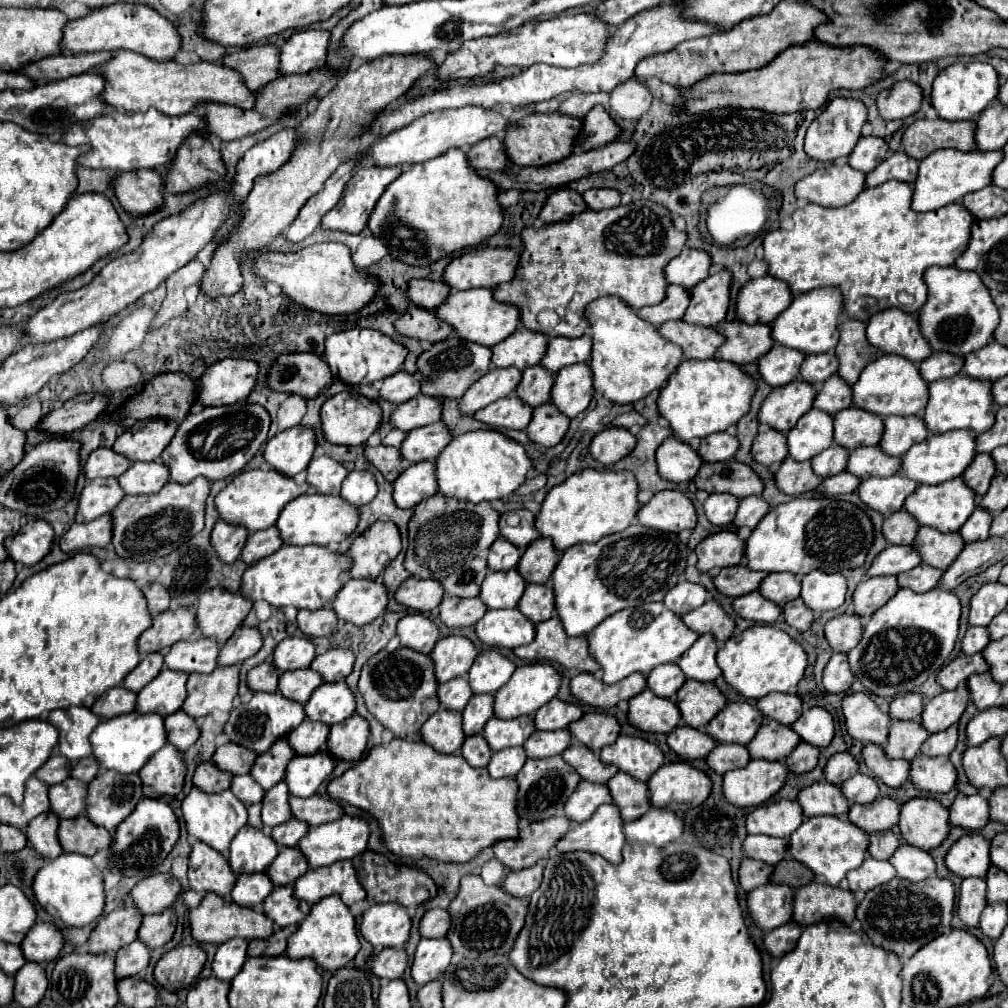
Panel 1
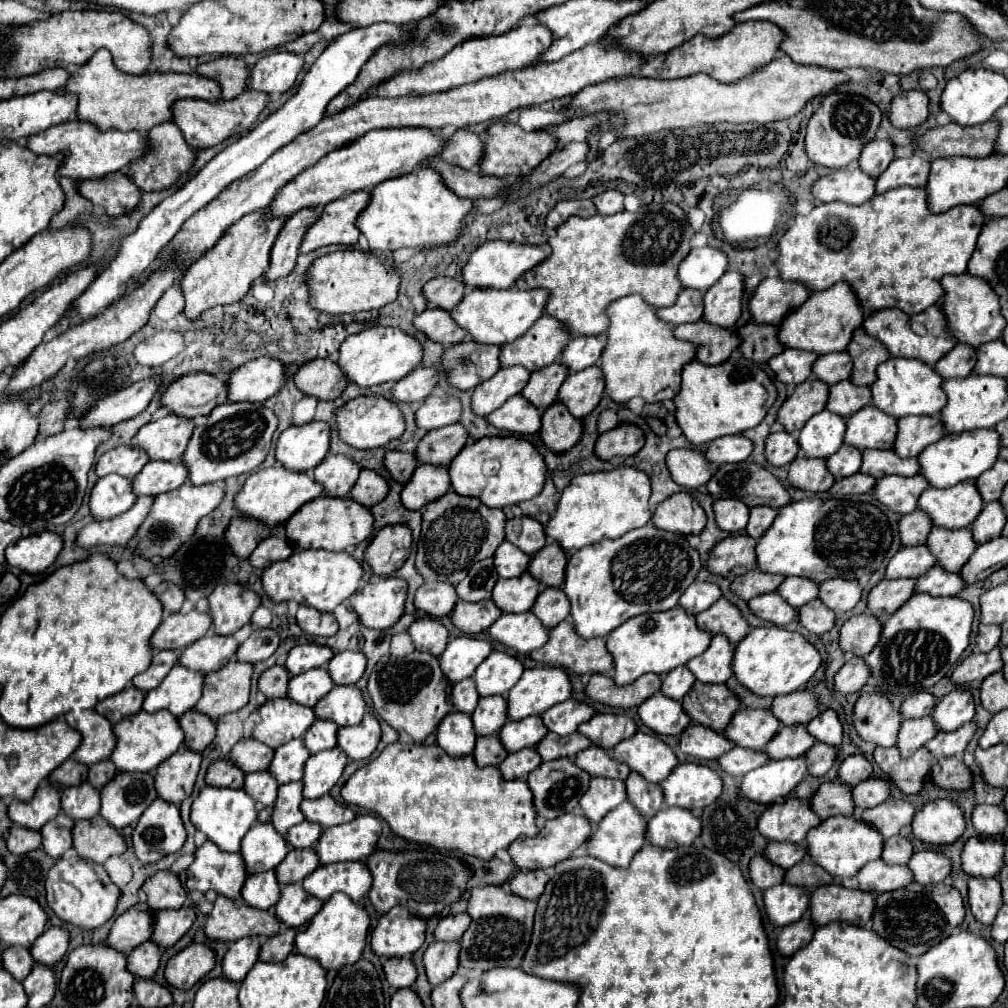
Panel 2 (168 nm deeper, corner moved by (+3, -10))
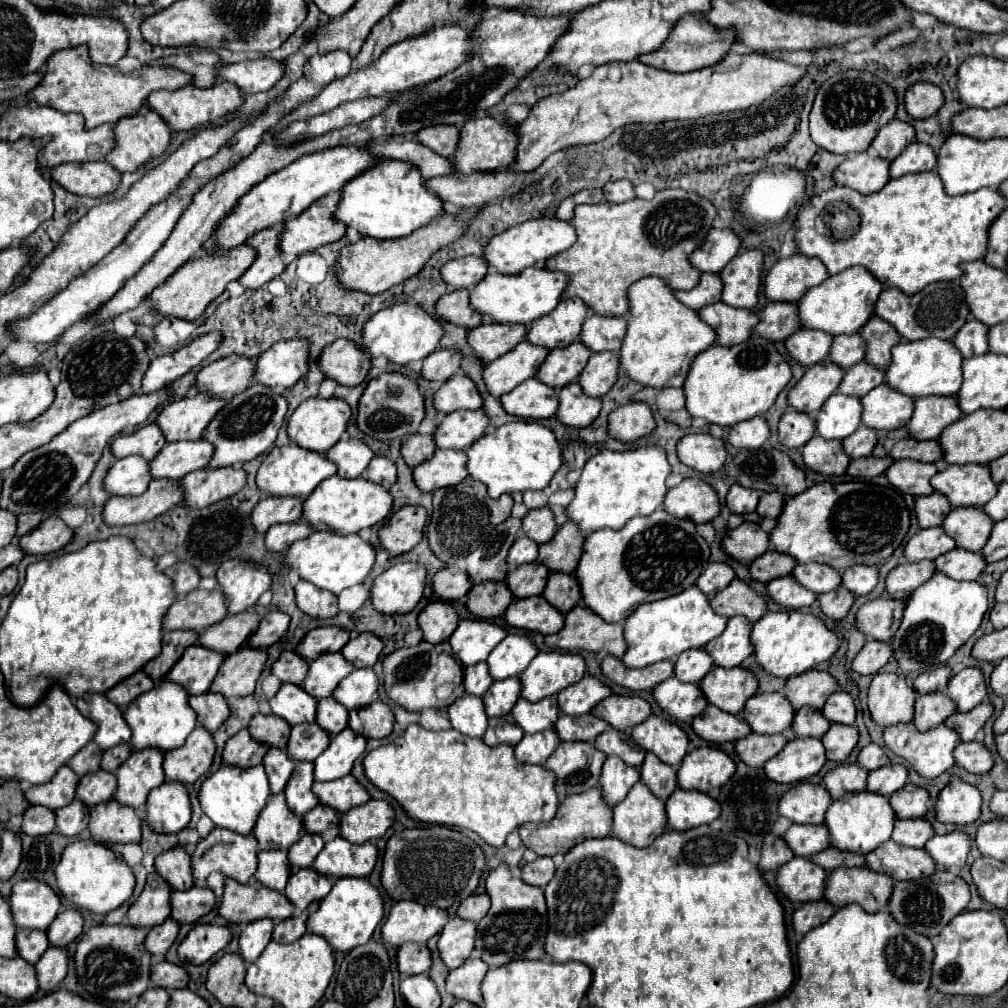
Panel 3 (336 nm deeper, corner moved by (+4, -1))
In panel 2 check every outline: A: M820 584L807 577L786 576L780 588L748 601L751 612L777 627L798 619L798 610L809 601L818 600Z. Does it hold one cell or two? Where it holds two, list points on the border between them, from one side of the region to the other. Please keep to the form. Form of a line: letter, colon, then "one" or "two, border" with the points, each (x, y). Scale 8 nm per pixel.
A: two, border (776, 592), (787, 601), (798, 609)

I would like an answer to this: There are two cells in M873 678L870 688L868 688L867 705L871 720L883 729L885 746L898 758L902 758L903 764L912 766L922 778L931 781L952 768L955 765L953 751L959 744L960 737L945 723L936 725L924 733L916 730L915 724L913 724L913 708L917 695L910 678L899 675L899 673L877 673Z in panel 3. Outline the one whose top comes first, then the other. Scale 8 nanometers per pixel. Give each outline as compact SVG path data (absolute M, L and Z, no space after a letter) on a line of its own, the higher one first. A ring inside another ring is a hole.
M877 673L868 688L868 710L877 726L889 728L913 721L917 698L910 678L896 673Z
M911 721L907 724L883 728L883 741L888 749L896 754L898 758L904 760L903 764L912 766L922 778L934 781L934 779L955 765L953 751L955 746L959 744L960 737L957 736L955 730L948 728L945 723L936 725L928 732L923 733L916 730L915 724Z

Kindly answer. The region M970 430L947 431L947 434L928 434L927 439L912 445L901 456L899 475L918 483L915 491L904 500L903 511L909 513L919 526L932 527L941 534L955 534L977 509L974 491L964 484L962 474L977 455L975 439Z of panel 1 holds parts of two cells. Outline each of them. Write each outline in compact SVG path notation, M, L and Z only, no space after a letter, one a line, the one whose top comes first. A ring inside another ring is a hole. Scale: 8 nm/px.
M970 430L947 431L947 434L928 434L927 439L912 445L908 452L901 456L899 475L912 482L923 485L939 485L956 477L961 477L968 465L977 455L975 439L977 435Z
M956 477L939 485L919 484L915 491L904 500L903 511L909 513L919 526L932 527L941 534L955 534L964 526L968 517L977 509L974 491L964 484L961 477Z

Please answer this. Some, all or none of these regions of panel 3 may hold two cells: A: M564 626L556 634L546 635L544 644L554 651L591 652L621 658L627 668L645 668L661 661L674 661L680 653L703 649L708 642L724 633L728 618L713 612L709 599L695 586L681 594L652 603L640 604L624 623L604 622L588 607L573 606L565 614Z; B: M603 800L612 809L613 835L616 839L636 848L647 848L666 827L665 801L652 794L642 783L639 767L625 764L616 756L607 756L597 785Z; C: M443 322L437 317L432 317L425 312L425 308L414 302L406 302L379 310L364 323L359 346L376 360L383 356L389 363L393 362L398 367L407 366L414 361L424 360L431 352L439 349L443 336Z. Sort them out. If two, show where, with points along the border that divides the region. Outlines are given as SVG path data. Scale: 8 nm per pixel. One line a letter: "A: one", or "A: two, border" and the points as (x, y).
A: two, border (623, 623), (622, 637), (626, 648), (621, 658)
B: two, border (640, 781), (626, 795), (612, 808)
C: one

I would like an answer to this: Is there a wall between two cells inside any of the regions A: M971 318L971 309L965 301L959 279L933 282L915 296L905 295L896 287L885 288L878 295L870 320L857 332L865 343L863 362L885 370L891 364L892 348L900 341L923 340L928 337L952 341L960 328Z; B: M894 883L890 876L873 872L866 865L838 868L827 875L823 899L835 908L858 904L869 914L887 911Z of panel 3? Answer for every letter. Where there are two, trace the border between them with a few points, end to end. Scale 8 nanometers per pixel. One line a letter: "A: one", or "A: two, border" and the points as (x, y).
A: two, border (873, 315), (884, 319), (903, 339)
B: one

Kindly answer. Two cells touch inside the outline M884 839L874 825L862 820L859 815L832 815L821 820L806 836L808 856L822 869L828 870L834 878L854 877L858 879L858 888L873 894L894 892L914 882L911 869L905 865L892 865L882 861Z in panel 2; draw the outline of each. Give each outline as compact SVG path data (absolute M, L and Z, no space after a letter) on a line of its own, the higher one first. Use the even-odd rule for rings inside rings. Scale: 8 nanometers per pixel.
M832 815L821 820L806 836L808 856L834 878L854 877L869 861L881 859L884 848L882 833L874 825L862 820L859 815Z
M882 859L869 861L856 874L858 888L873 894L894 892L914 882L911 869L905 865L892 865Z

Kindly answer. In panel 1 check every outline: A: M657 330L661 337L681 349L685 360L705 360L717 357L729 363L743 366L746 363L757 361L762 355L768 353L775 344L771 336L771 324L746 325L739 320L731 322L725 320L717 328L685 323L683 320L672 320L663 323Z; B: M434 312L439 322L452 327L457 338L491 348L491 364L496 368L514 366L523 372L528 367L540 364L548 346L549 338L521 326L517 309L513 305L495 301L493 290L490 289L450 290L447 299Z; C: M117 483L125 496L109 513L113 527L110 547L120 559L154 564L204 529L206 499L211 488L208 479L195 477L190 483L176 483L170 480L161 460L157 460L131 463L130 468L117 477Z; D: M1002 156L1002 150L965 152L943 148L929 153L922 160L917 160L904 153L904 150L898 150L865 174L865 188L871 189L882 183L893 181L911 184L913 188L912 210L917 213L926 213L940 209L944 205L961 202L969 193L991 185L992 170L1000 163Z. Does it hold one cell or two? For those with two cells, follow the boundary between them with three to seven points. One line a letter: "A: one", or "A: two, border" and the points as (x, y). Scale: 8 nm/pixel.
A: two, border (717, 328), (724, 337), (724, 342), (717, 349), (716, 356)
B: two, border (519, 324), (509, 335), (490, 347)
C: two, border (170, 480), (157, 491), (147, 494), (128, 494), (125, 496)
D: two, border (919, 160), (916, 172), (913, 184)

